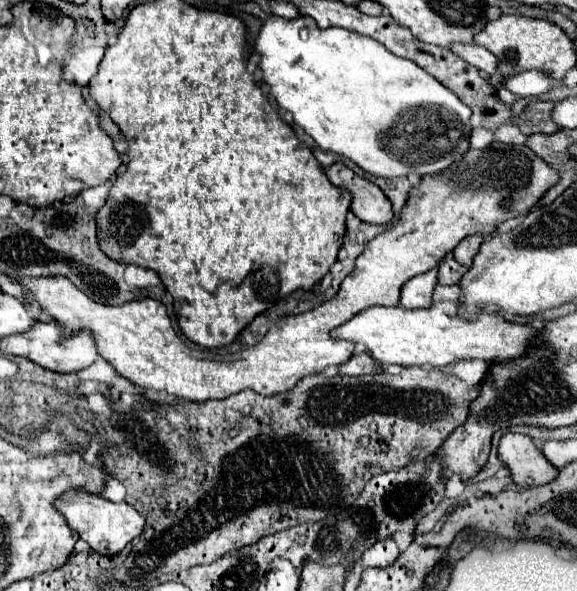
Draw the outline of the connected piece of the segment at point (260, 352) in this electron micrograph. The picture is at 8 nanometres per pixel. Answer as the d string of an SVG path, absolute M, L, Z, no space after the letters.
M493 143L481 151L469 149L461 161L451 163L441 173L421 177L421 183L411 187L397 225L367 243L355 261L355 269L343 279L337 297L307 313L283 317L269 329L261 343L225 361L203 359L203 351L181 343L161 301L139 299L111 307L95 303L65 277L19 279L17 283L27 293L25 301L39 303L43 313L65 327L65 335L77 329L89 331L99 355L111 363L121 377L143 389L165 391L177 399L195 403L227 399L243 389L259 395L279 395L293 389L303 377L351 359L355 343L333 339L329 335L331 329L347 323L371 305L395 307L405 281L435 269L467 235L489 235L507 219L529 213L557 181L557 171L525 145Z

